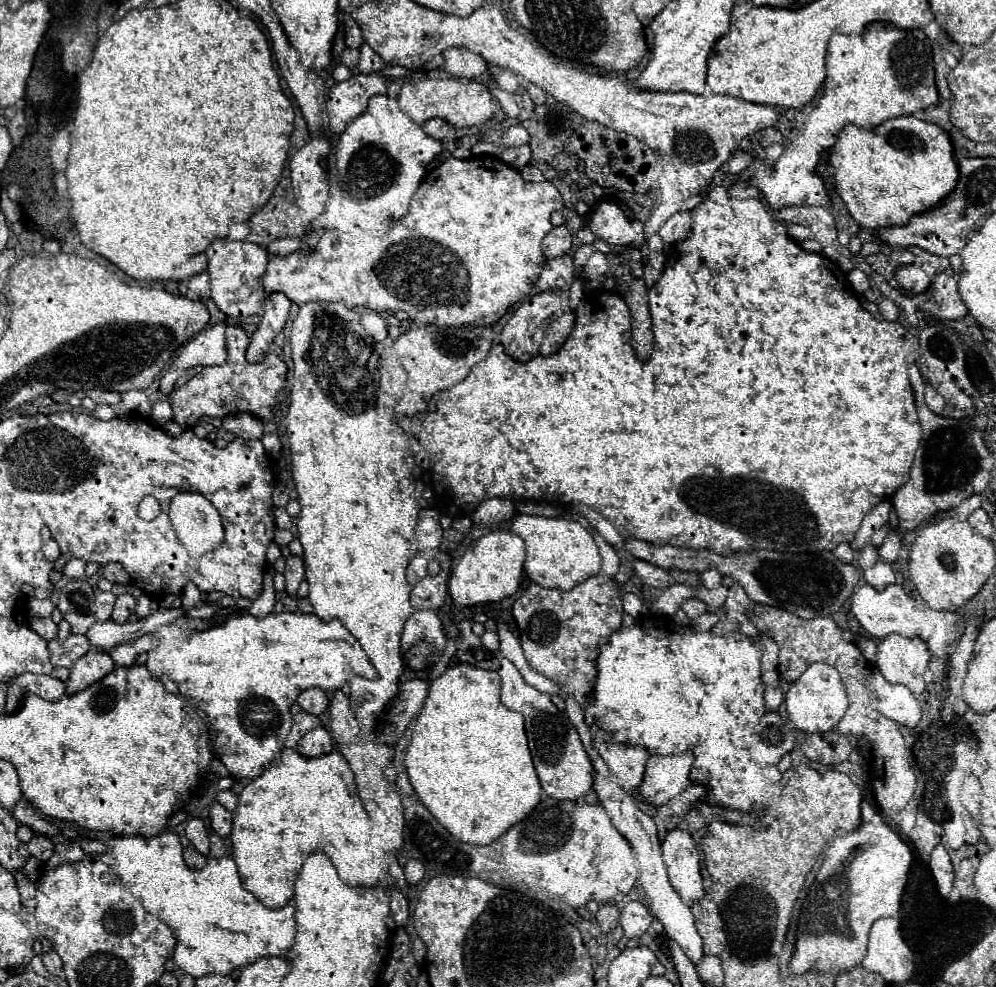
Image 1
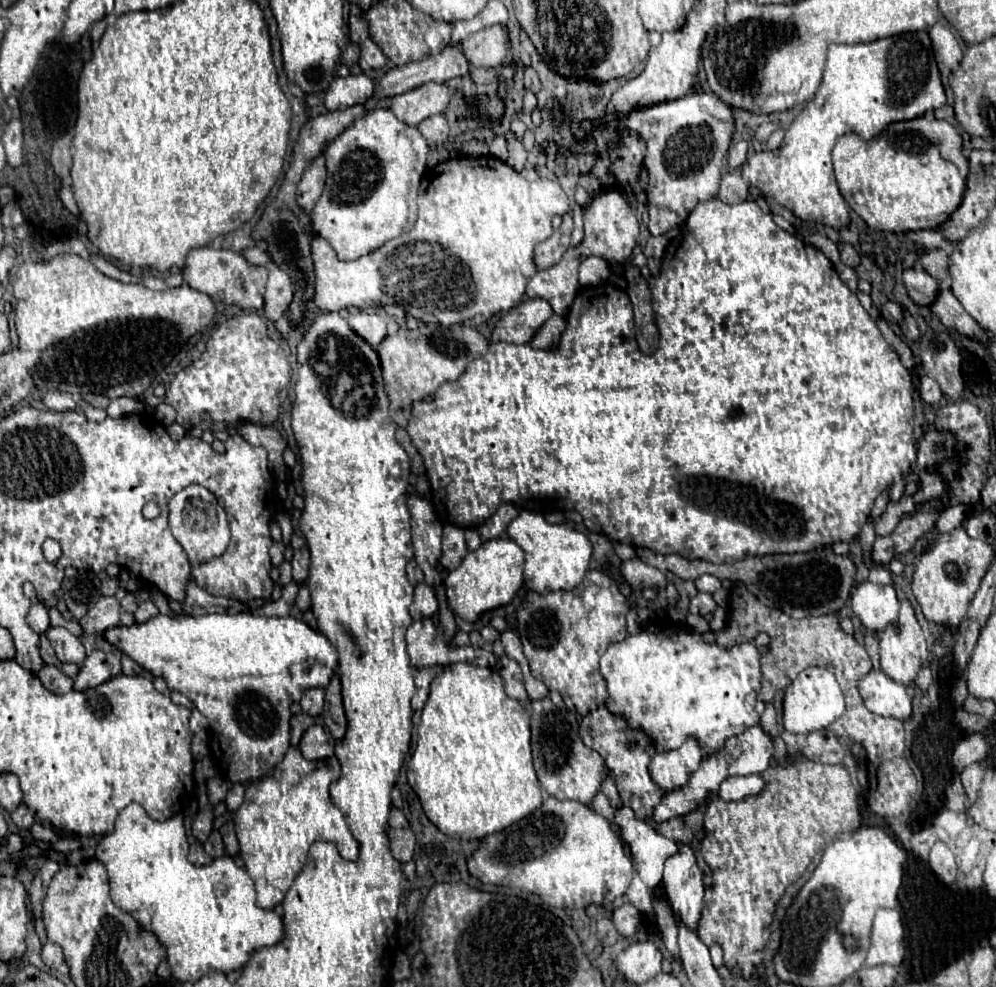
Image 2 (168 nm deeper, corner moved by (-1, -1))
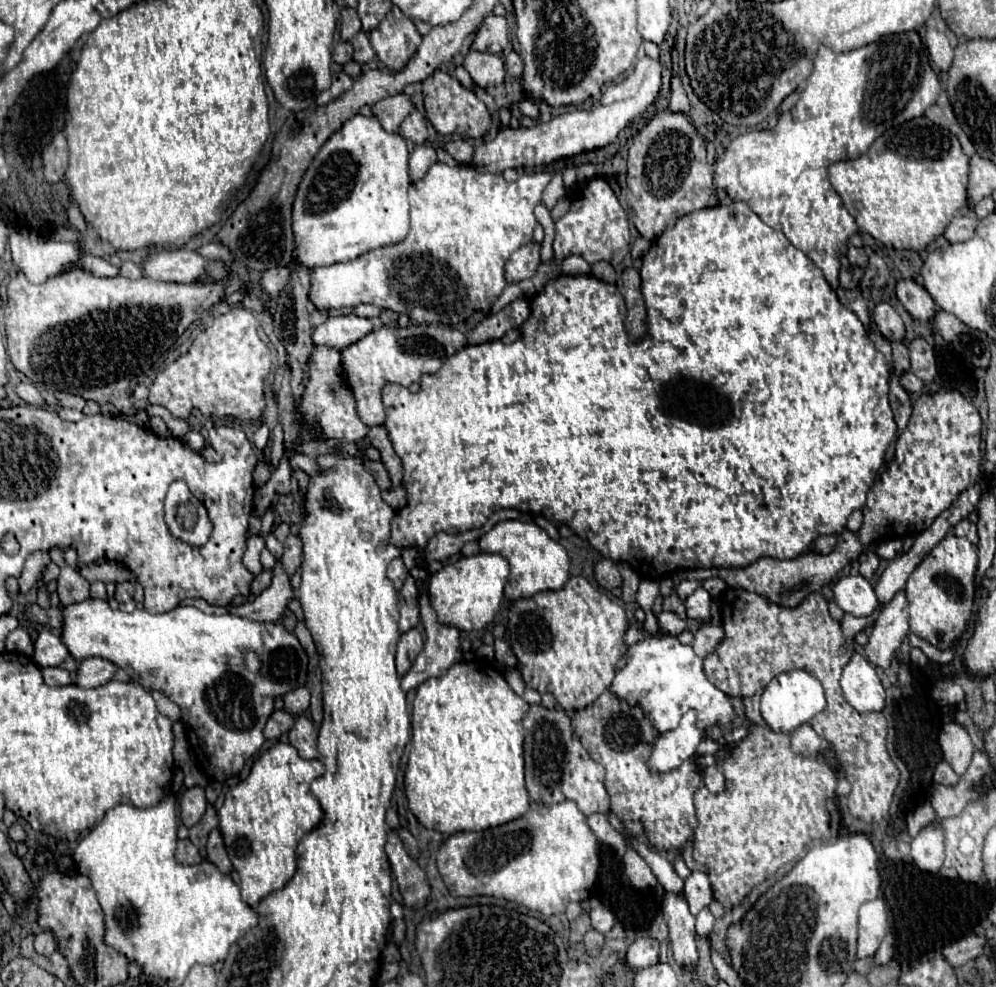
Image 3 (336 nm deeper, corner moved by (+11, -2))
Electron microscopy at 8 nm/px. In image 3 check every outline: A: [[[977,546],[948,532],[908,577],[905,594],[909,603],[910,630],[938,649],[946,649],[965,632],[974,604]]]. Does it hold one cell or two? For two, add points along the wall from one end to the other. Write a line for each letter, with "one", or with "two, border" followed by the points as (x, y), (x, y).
A: one

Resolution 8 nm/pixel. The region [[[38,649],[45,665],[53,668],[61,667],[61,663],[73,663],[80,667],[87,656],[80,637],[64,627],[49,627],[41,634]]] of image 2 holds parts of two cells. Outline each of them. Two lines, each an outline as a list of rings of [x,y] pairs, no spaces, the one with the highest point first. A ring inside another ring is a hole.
[[[49,627],[45,633],[60,663],[73,663],[78,667],[83,664],[87,652],[78,635],[64,627]]]
[[[46,633],[41,634],[38,649],[40,657],[42,657],[42,661],[45,663],[45,665],[52,666],[53,668],[61,667],[61,663],[58,661],[58,657],[56,657],[56,653],[54,653]]]

